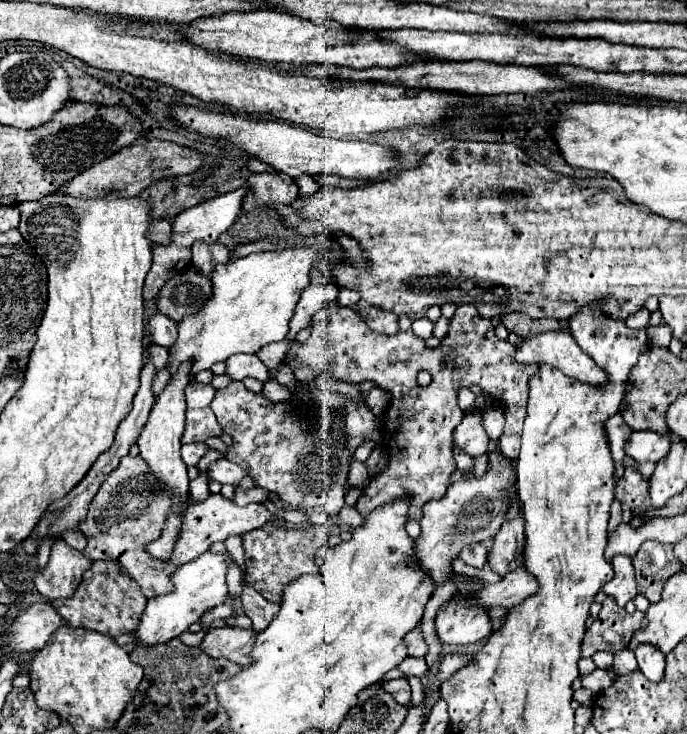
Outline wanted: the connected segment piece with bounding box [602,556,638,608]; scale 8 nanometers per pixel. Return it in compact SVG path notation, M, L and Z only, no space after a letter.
M614 556L614 578L602 586L602 590L616 600L618 606L624 608L628 600L634 600L636 592L636 580L634 580L634 568L632 560L628 556Z

